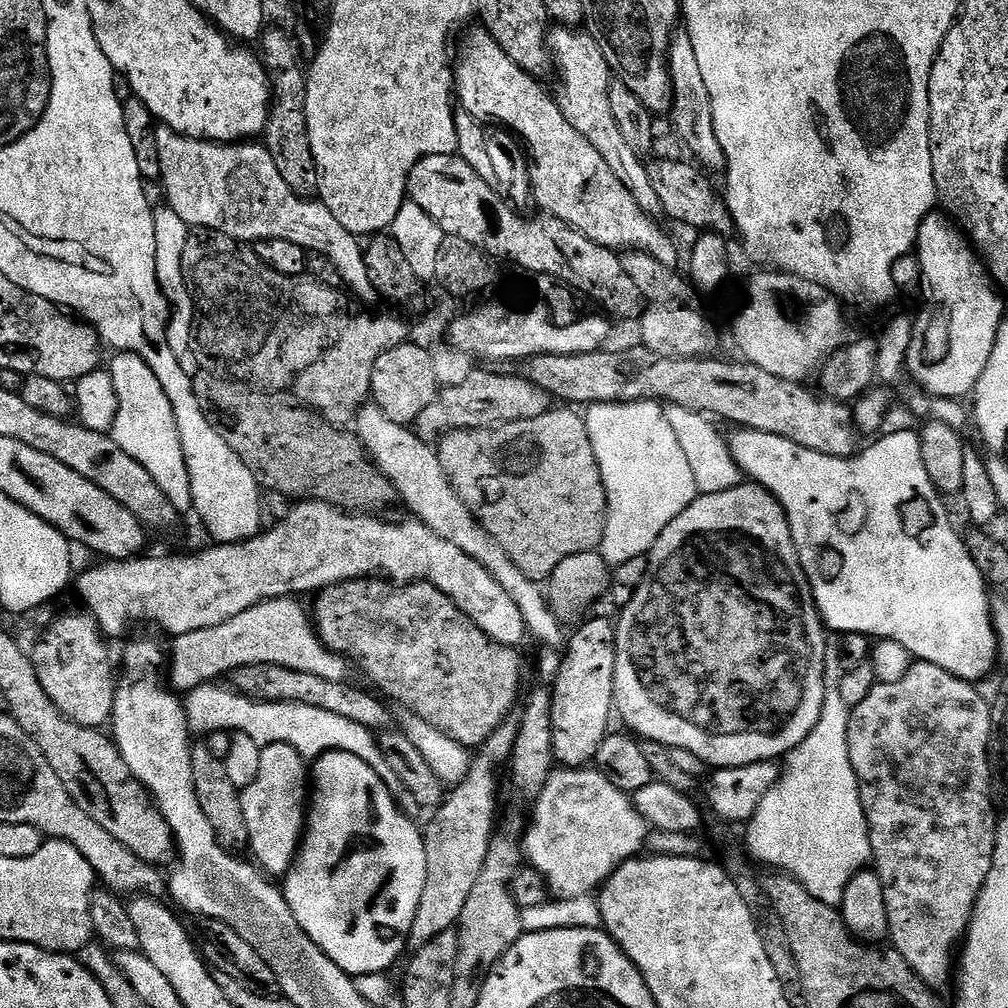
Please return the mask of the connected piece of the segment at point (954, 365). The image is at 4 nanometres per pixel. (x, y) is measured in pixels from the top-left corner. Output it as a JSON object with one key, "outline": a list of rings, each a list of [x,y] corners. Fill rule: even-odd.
{"outline":[[[933,210],[918,230],[916,248],[920,257],[920,282],[923,295],[928,295],[924,313],[915,321],[912,345],[909,346],[907,371],[912,372],[915,382],[923,391],[933,397],[964,398],[975,389],[990,350],[994,350],[994,338],[998,338],[998,326],[1005,320],[1004,300],[999,296],[983,259],[970,243],[967,235],[943,211]]]}

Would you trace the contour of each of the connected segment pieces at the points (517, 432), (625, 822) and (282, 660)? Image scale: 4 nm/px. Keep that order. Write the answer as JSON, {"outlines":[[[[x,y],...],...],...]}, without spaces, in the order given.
{"outlines":[[[[556,406],[552,411],[542,414],[542,418],[526,418],[509,424],[498,424],[494,428],[459,428],[453,432],[444,433],[438,441],[440,465],[460,501],[476,515],[480,525],[498,541],[502,550],[510,554],[514,566],[518,566],[522,574],[526,574],[531,580],[537,582],[547,581],[555,567],[569,556],[582,554],[583,551],[597,551],[606,530],[606,518],[608,517],[606,486],[602,482],[602,474],[598,466],[598,458],[594,454],[594,446],[590,442],[590,434],[584,425],[584,416],[576,412],[579,411],[568,406]]],[[[592,766],[557,767],[531,808],[532,816],[530,812],[522,836],[523,855],[544,877],[549,893],[562,900],[595,893],[621,863],[633,859],[645,847],[650,831],[629,793],[611,784]]],[[[279,596],[277,600],[263,600],[261,604],[255,604],[250,606],[248,610],[242,610],[242,614],[238,614],[234,618],[230,618],[226,622],[222,622],[218,626],[210,626],[206,630],[194,630],[190,634],[182,634],[175,637],[171,641],[172,643],[172,656],[170,652],[170,664],[172,660],[172,684],[171,687],[175,689],[177,693],[187,694],[194,691],[198,686],[203,684],[210,684],[219,681],[219,676],[227,677],[229,674],[236,672],[239,668],[245,668],[246,666],[254,666],[255,664],[273,664],[274,666],[286,666],[290,670],[302,670],[302,674],[318,674],[318,678],[330,678],[331,680],[343,680],[347,681],[348,676],[348,664],[349,661],[345,657],[341,656],[338,652],[332,652],[325,644],[320,640],[320,633],[316,631],[316,625],[313,617],[306,609],[300,605],[299,599],[290,596]]]]}

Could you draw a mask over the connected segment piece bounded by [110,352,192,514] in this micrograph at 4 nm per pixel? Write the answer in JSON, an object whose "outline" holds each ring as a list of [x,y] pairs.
{"outline":[[[116,352],[113,357],[110,371],[118,394],[118,414],[111,438],[130,454],[130,458],[134,458],[134,462],[146,466],[150,478],[158,482],[162,494],[170,498],[177,513],[184,514],[192,508],[190,470],[186,470],[186,454],[182,454],[182,438],[178,434],[174,406],[170,406],[170,398],[166,398],[158,374],[154,374],[141,356],[133,352]]]}

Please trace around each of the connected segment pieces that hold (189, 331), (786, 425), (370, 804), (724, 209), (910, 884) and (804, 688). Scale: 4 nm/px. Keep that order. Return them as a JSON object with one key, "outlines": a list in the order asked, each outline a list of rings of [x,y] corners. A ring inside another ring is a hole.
{"outlines":[[[[167,206],[157,207],[152,213],[154,218],[154,262],[158,274],[158,286],[162,294],[168,300],[170,319],[168,321],[168,341],[170,350],[174,350],[174,356],[178,358],[182,368],[190,373],[197,371],[198,352],[193,341],[196,338],[196,308],[192,302],[192,296],[188,293],[186,278],[182,278],[182,250],[186,248],[186,242],[190,235],[190,229],[174,210]]],[[[643,346],[625,352],[608,351],[577,356],[534,356],[523,365],[522,372],[530,382],[568,406],[630,404],[634,400],[667,402],[712,418],[721,416],[732,426],[778,434],[818,454],[847,458],[857,455],[861,447],[862,433],[856,427],[853,409],[845,401],[812,393],[803,383],[766,374],[766,370],[753,364],[731,364],[721,358],[666,358]]],[[[328,752],[319,757],[310,768],[310,807],[306,812],[306,827],[302,837],[299,852],[296,853],[296,861],[292,863],[292,869],[283,877],[282,891],[294,918],[298,918],[298,926],[306,930],[308,937],[336,963],[343,972],[355,978],[374,974],[375,972],[387,973],[388,967],[399,958],[410,944],[412,927],[414,926],[414,914],[418,914],[418,902],[422,902],[422,890],[426,886],[426,850],[421,829],[415,828],[404,817],[395,796],[378,774],[362,758],[358,758],[349,752]]],[[[656,160],[653,164],[649,163],[647,169],[650,183],[664,207],[665,217],[669,216],[680,224],[689,224],[695,230],[716,232],[725,238],[733,235],[734,225],[727,199],[721,193],[720,196],[716,193],[715,186],[707,180],[709,177],[695,163],[687,164],[684,160]]],[[[913,663],[912,668],[898,682],[878,684],[866,694],[866,699],[848,713],[848,745],[850,746],[850,762],[854,766],[854,774],[860,783],[862,810],[866,814],[870,842],[872,843],[872,860],[874,870],[882,882],[882,890],[886,894],[886,914],[888,915],[888,935],[891,947],[896,949],[902,958],[918,974],[921,982],[933,990],[941,990],[953,983],[954,961],[958,949],[968,935],[968,927],[974,914],[974,906],[978,902],[978,894],[982,894],[982,886],[986,886],[986,878],[990,874],[990,866],[994,862],[994,850],[998,835],[998,815],[992,809],[994,789],[992,787],[992,767],[988,761],[988,749],[992,746],[992,705],[979,692],[975,683],[958,678],[946,670],[933,664]]],[[[741,482],[736,488],[724,493],[697,495],[696,501],[682,510],[682,514],[678,514],[678,518],[674,518],[666,530],[662,530],[647,558],[648,576],[642,582],[638,594],[634,594],[631,602],[619,613],[620,620],[616,624],[614,708],[619,719],[621,716],[637,737],[665,744],[668,750],[690,750],[690,754],[698,754],[698,758],[702,758],[705,766],[716,770],[741,768],[747,764],[761,764],[764,760],[775,761],[787,757],[806,739],[810,730],[816,728],[820,715],[824,713],[826,646],[830,636],[824,627],[824,619],[820,617],[810,582],[802,570],[802,562],[798,558],[798,550],[788,525],[788,515],[780,503],[761,484],[755,482]]]]}

